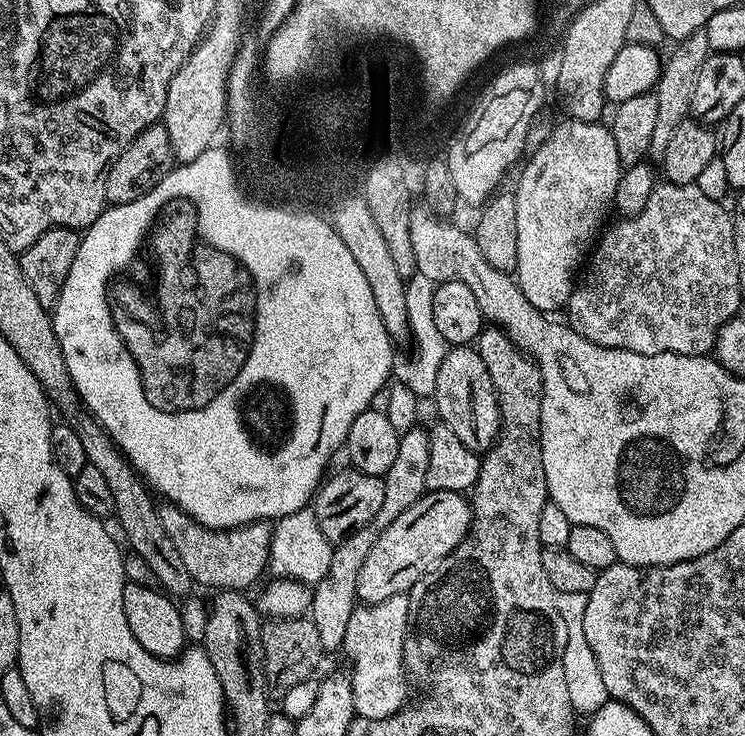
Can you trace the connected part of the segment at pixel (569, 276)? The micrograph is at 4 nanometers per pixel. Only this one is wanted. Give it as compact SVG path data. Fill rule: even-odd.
M573 119L564 123L568 124L558 125L541 142L540 149L532 157L527 157L528 165L514 189L518 210L518 262L514 279L522 294L526 294L526 302L530 302L530 306L539 312L549 314L556 314L559 308L560 311L567 309L568 299L578 283L578 273L605 227L608 208L610 212L613 207L622 171L611 127L604 125L603 128L600 122L583 124L581 120Z

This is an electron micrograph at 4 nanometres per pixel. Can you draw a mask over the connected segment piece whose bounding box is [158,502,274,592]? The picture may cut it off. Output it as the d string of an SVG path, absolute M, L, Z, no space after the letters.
M161 503L158 511L166 535L178 549L193 585L200 587L201 584L211 590L244 592L269 567L273 521L256 520L253 524L242 524L239 528L207 528L175 504Z

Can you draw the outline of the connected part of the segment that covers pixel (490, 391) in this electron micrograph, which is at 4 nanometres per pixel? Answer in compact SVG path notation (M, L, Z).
M452 346L447 349L438 368L437 384L434 395L439 423L450 426L458 434L462 446L471 452L483 453L496 443L500 434L500 411L498 398L494 394L494 382L482 362L480 353L472 346Z

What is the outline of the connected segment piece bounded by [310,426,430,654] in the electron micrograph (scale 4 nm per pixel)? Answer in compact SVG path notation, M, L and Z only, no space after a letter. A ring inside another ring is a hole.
M417 426L403 433L398 442L398 455L390 466L388 473L382 477L384 493L382 494L382 507L378 514L362 526L350 538L346 538L341 544L335 545L330 558L330 568L312 591L312 604L310 619L314 626L318 626L318 638L322 638L322 646L325 653L339 653L344 647L346 638L346 626L350 622L350 614L358 607L356 598L356 583L358 582L358 570L362 570L362 562L366 562L366 554L370 554L370 546L378 542L382 530L402 514L402 510L410 510L418 498L422 498L426 491L426 469L430 467L430 442L428 432L423 427Z

